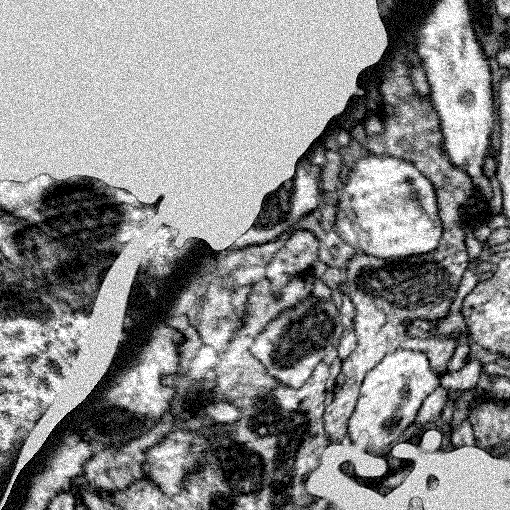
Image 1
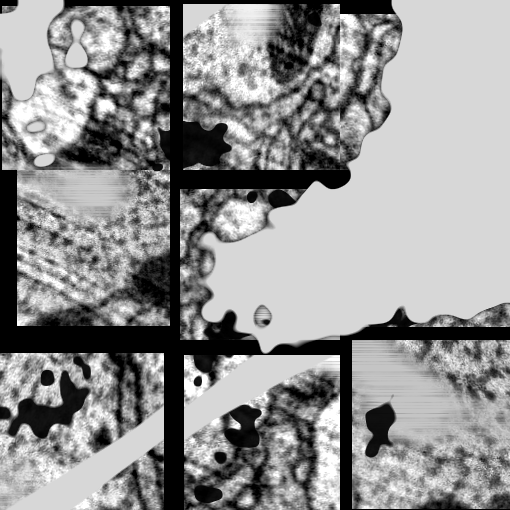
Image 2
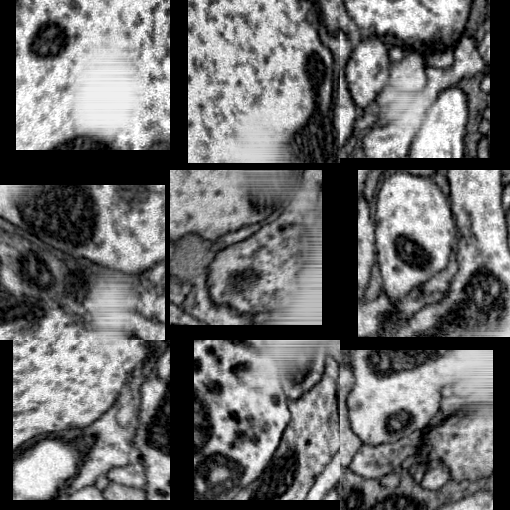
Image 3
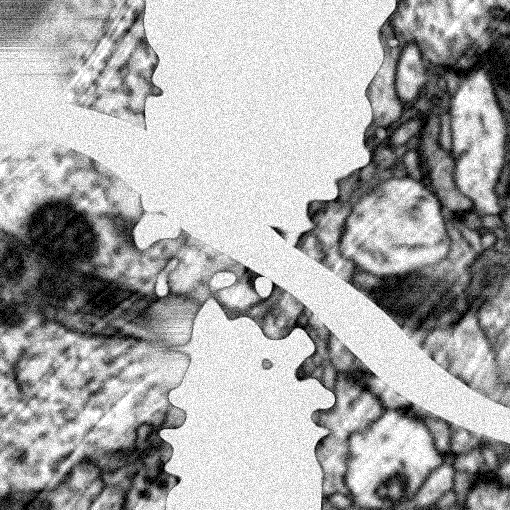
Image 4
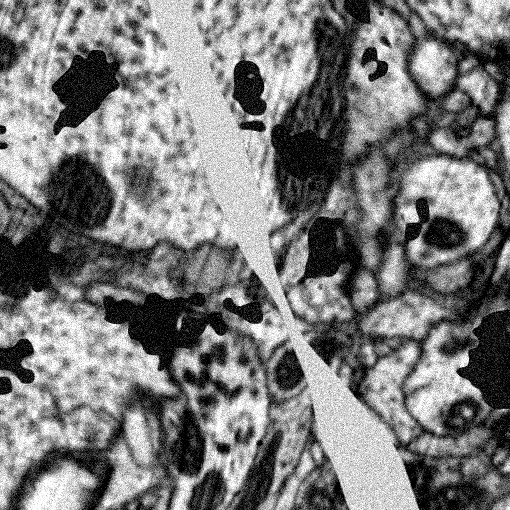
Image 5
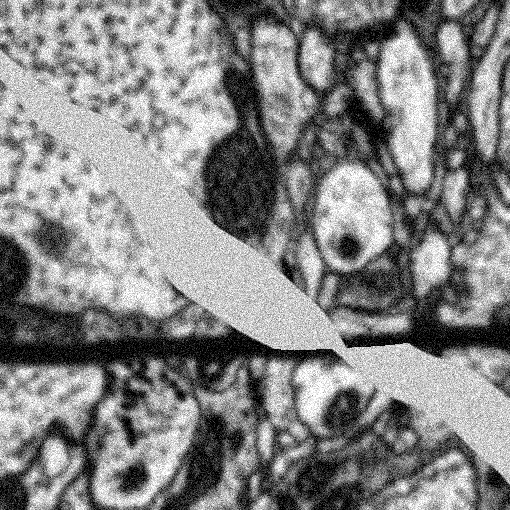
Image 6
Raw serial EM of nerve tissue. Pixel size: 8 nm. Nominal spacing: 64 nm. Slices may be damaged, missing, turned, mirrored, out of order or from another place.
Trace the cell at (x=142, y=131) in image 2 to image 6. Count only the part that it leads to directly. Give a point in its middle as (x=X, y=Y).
(x=406, y=440)

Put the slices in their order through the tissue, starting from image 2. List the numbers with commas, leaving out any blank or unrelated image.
2, 1, 4, 6, 5, 3

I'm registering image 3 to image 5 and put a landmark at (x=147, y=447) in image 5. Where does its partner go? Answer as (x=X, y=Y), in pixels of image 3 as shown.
(x=126, y=426)

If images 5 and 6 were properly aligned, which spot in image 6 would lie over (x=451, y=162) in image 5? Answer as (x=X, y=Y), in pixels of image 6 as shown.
(x=348, y=171)

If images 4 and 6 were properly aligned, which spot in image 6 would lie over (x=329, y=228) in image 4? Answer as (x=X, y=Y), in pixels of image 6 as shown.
(x=295, y=218)

